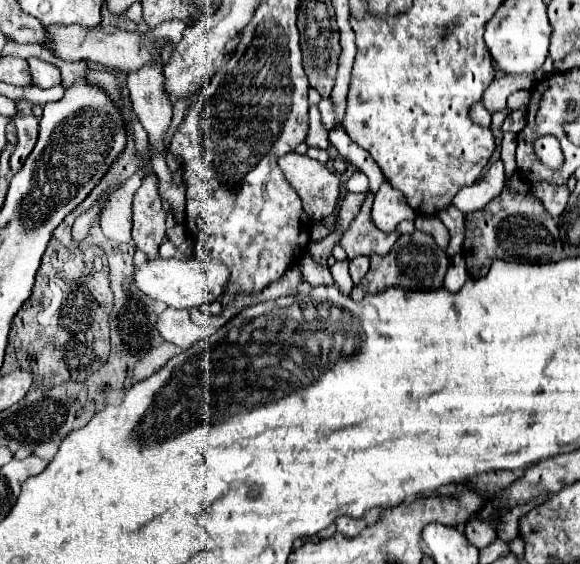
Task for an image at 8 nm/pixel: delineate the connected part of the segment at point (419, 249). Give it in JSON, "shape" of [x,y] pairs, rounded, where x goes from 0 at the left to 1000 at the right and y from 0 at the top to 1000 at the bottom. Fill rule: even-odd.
{"shape":[[[716,408],[712,415],[695,415],[681,433],[681,443],[667,454],[640,454],[640,475],[622,504],[616,504],[605,518],[609,532],[626,528],[629,521],[660,518],[671,507],[695,507],[705,514],[753,514],[764,507],[764,489],[771,482],[774,457],[767,443],[760,443],[740,415]]]}

